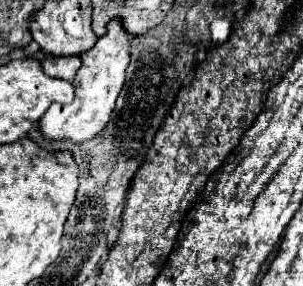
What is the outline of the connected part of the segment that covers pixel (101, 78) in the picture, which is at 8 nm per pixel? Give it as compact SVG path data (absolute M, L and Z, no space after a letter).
M114 18L108 24L108 32L98 38L96 46L88 52L82 52L82 66L76 74L76 78L72 80L76 96L72 100L72 104L54 104L50 106L50 110L46 110L46 114L40 118L40 130L46 138L70 138L74 142L86 142L90 138L94 138L110 120L110 114L114 110L116 98L122 90L122 84L126 80L126 68L130 64L130 40L132 36L124 30L122 20Z

